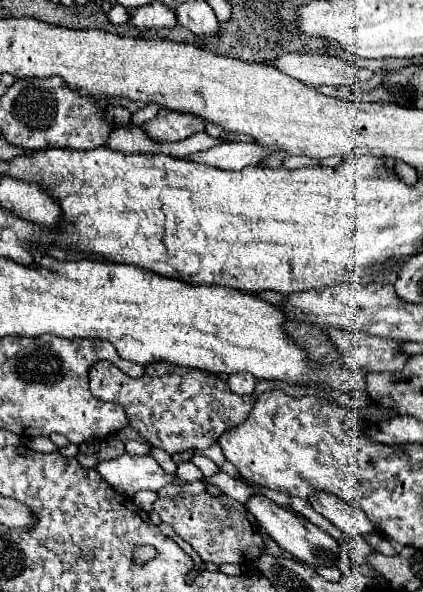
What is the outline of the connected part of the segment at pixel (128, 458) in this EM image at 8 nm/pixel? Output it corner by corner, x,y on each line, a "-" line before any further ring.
123,453
117,459
101,461
97,471
103,479
107,479
107,483
111,483
111,487
115,487
115,491
127,497
133,497
141,489
159,491
163,485
173,481
173,477
167,475
153,457
141,459
141,455
129,453

